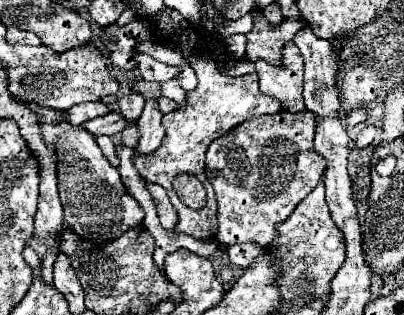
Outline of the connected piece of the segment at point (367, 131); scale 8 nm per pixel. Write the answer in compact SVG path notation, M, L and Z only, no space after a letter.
M371 124L367 125L366 128L357 136L357 140L355 140L355 144L357 144L357 148L361 150L361 148L365 148L365 146L372 145L377 135L377 128Z

